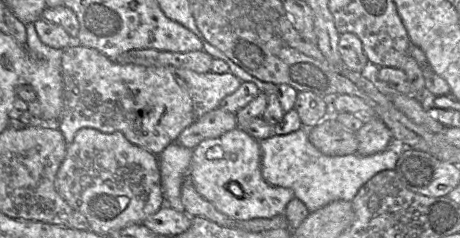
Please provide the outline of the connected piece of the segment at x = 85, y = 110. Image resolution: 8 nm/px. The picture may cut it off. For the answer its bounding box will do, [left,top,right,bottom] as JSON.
[56,42,242,157]

